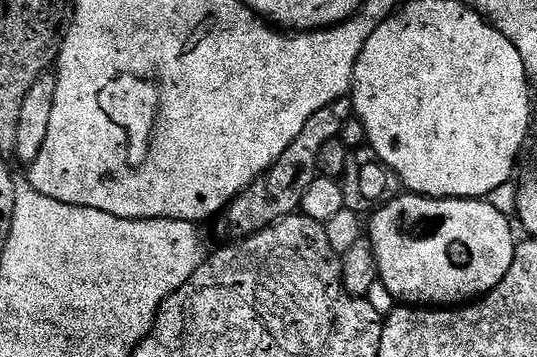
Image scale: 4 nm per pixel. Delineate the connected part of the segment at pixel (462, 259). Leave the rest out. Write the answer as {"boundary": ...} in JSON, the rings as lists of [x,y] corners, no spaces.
{"boundary":[[[400,194],[392,202],[388,202],[384,207],[373,213],[368,220],[368,238],[372,242],[372,250],[376,250],[376,262],[378,263],[378,278],[381,284],[393,294],[395,301],[401,302],[406,306],[462,306],[467,302],[477,301],[479,298],[486,296],[489,292],[494,291],[494,287],[498,285],[504,278],[504,274],[508,274],[508,266],[512,266],[512,258],[516,247],[516,239],[514,240],[514,232],[510,229],[510,220],[497,208],[491,201],[486,198],[471,198],[469,200],[459,200],[457,198],[435,198],[433,196],[415,196],[413,194]]]}

